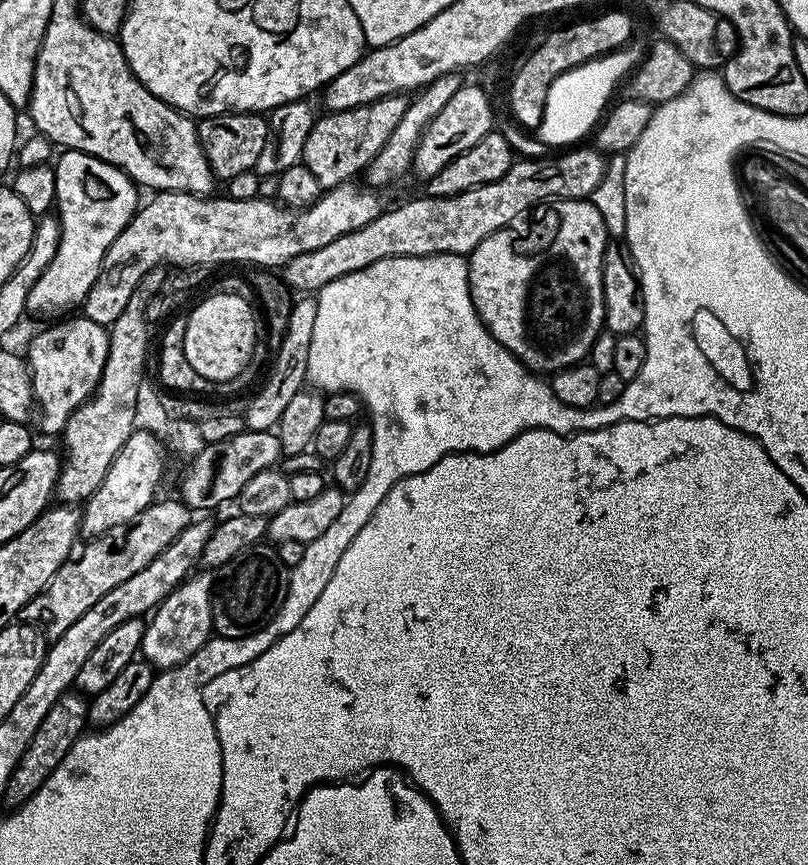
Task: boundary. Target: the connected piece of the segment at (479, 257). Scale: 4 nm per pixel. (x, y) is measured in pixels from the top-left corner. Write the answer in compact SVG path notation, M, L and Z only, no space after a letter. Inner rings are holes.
M591 199L587 200L549 200L543 204L536 205L535 208L532 209L531 212L527 213L526 218L521 218L516 221L515 224L509 224L506 228L499 228L497 232L494 234L490 234L487 238L485 238L475 250L470 253L467 257L468 261L468 289L470 290L470 294L472 295L472 301L474 302L474 306L476 307L476 313L479 314L480 320L485 324L488 328L488 332L496 341L499 342L502 346L506 346L506 350L510 350L510 354L514 354L516 359L520 361L521 364L524 365L525 368L528 369L529 372L533 374L545 374L544 372L548 372L547 374L555 374L560 372L564 368L570 368L573 364L578 364L589 359L590 353L592 351L592 347L594 346L594 342L599 338L600 333L605 331L604 326L604 295L602 294L602 262L604 261L604 251L606 250L606 246L610 242L610 237L608 235L608 231L606 230L606 222L602 222L602 214L598 214L598 210L593 206Z

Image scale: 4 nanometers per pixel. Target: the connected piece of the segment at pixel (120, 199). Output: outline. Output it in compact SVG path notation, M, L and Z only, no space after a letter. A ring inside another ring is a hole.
M64 150L59 154L60 157L55 157L54 167L55 211L60 222L60 241L54 258L50 258L50 266L42 270L42 278L38 278L30 294L26 294L24 310L29 317L64 318L75 313L98 278L106 250L110 250L114 238L122 234L138 211L138 185L121 168L115 168L110 162L102 162L85 152Z

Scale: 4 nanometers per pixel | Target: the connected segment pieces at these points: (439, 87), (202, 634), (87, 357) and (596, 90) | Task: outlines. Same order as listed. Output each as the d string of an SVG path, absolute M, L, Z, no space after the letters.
M447 72L426 87L419 89L409 99L406 114L402 114L398 126L394 126L394 134L390 134L390 138L386 138L382 150L378 150L378 154L362 173L363 179L373 189L380 190L383 184L392 184L395 180L402 179L407 172L413 171L412 163L416 157L416 148L420 144L420 139L424 137L424 131L430 126L430 122L434 122L434 118L438 114L442 114L446 102L450 102L450 98L454 98L454 94L462 87L462 80L459 80L458 77L456 72Z
M200 570L189 575L165 598L160 607L151 613L140 643L140 656L156 670L177 668L184 664L213 635L212 630L212 585L211 571Z
M83 314L73 315L71 318L61 319L59 322L52 322L49 328L44 328L32 341L28 344L28 352L26 351L26 359L28 361L28 373L32 376L32 395L34 397L35 407L38 409L38 420L40 416L40 428L44 432L56 432L56 434L63 433L66 422L72 415L79 410L85 402L92 397L96 390L96 383L100 380L102 374L102 366L106 366L106 354L108 353L108 334L109 329L105 325L94 322L88 319Z
M629 42L615 52L609 52L603 56L597 56L596 59L588 61L587 64L579 64L577 68L572 68L569 72L564 72L550 86L550 94L546 98L546 110L544 117L538 129L538 135L548 144L564 144L560 146L572 146L584 135L591 133L597 127L598 121L605 115L610 101L613 99L612 91L616 88L616 83L620 79L627 77L635 69L636 65L642 59L642 48L639 48L635 42Z

